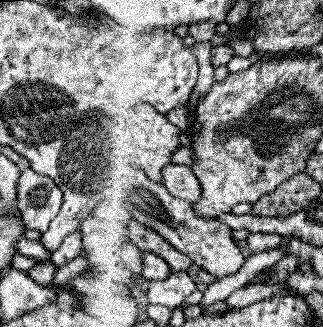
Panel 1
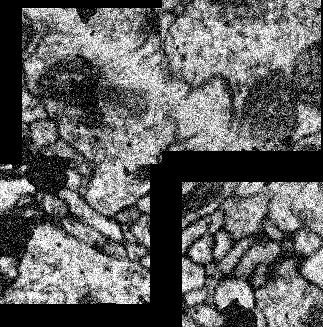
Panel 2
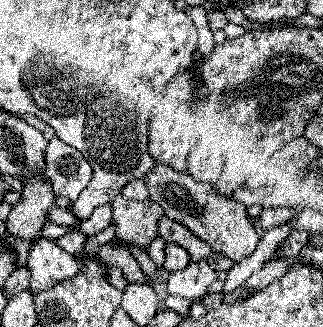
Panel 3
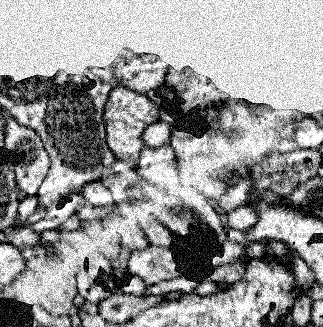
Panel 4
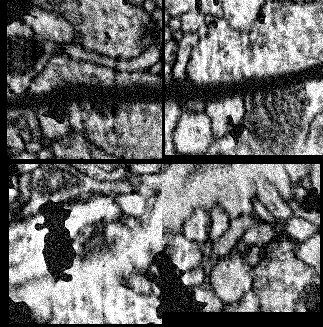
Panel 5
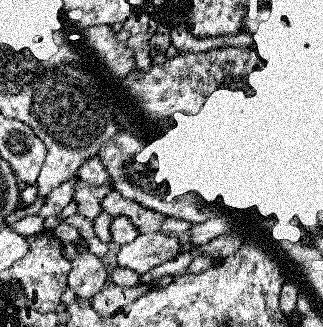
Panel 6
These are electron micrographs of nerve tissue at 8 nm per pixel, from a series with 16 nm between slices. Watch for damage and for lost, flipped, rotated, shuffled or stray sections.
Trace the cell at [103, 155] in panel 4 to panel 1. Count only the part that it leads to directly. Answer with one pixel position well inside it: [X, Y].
[57, 85]

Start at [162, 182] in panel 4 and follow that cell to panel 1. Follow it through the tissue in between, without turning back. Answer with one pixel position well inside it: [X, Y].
[181, 183]

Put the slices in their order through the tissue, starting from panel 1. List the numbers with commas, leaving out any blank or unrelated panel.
1, 3, 2, 5, 6, 4

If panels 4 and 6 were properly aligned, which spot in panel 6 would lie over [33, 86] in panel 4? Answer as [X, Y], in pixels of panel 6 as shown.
[15, 77]

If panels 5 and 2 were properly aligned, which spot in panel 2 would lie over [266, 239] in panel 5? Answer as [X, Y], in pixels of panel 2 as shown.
[272, 255]

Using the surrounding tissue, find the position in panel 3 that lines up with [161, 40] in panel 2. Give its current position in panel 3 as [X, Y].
[226, 14]

